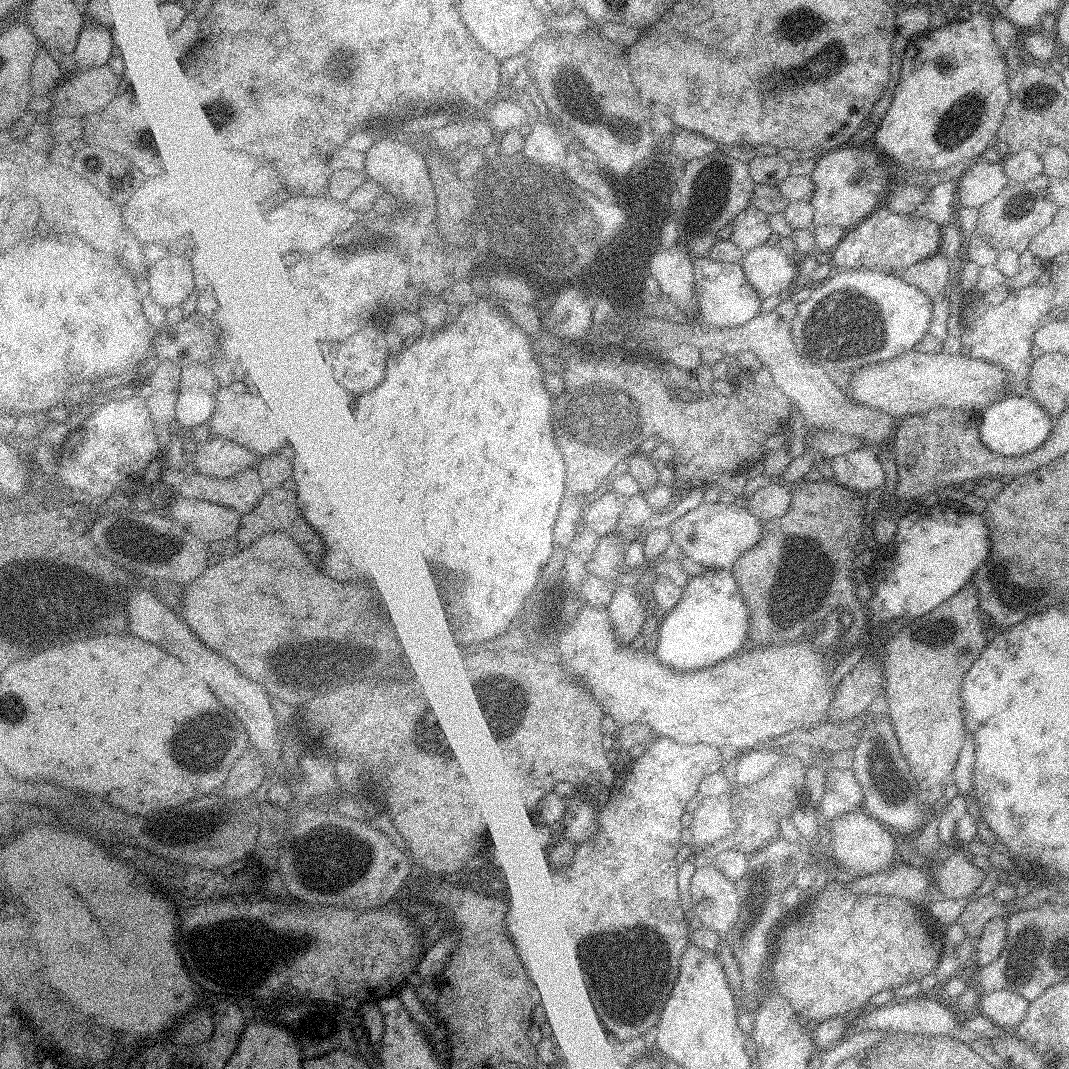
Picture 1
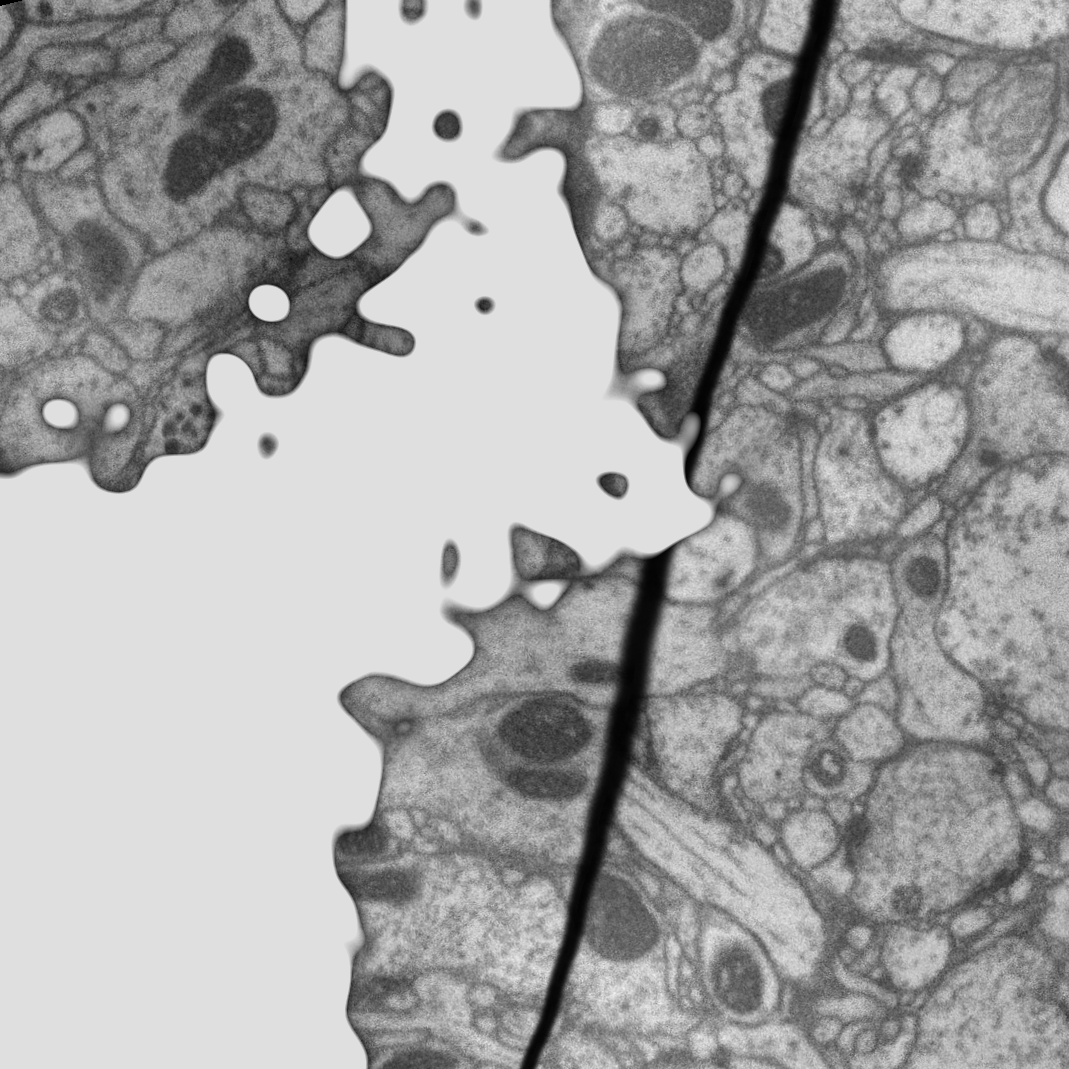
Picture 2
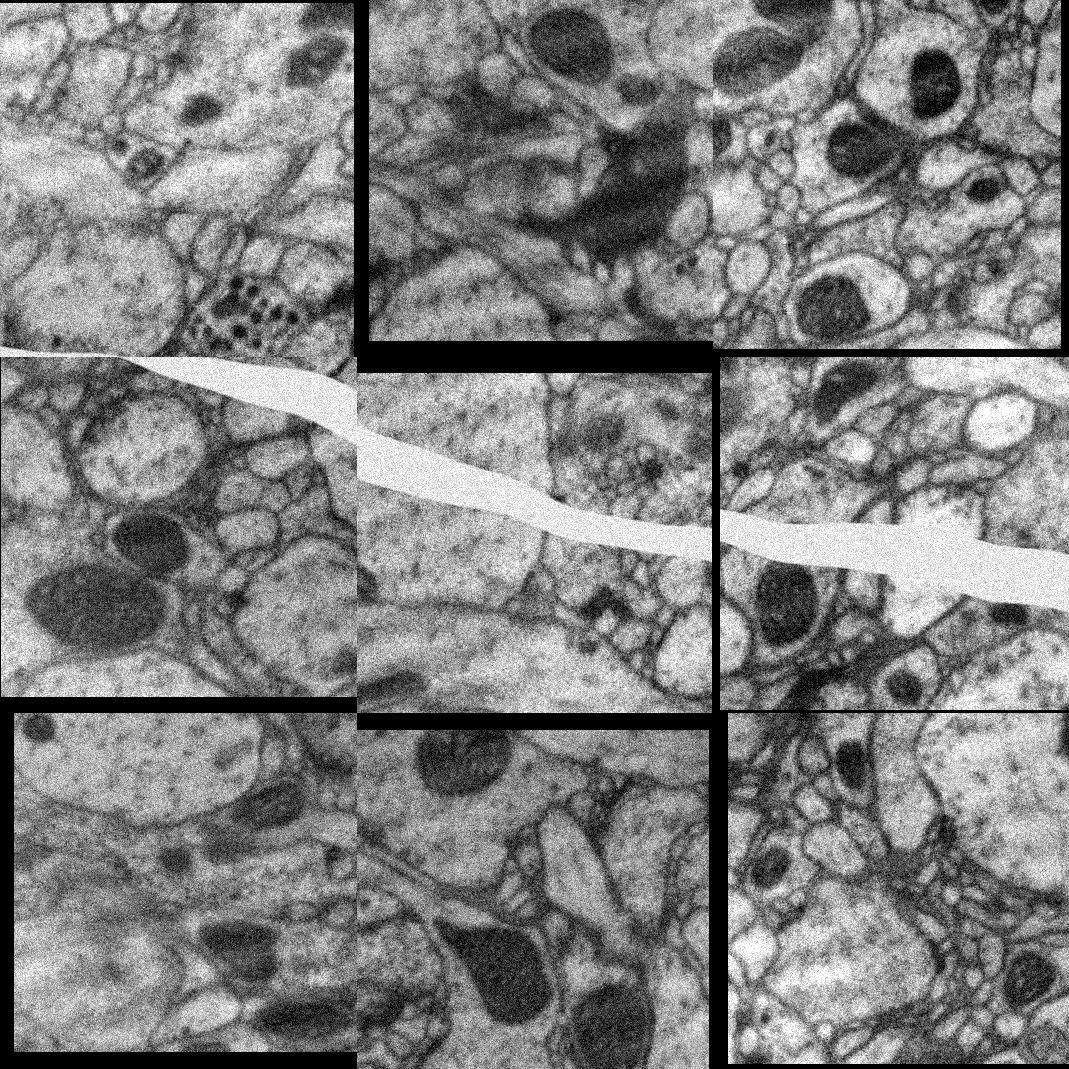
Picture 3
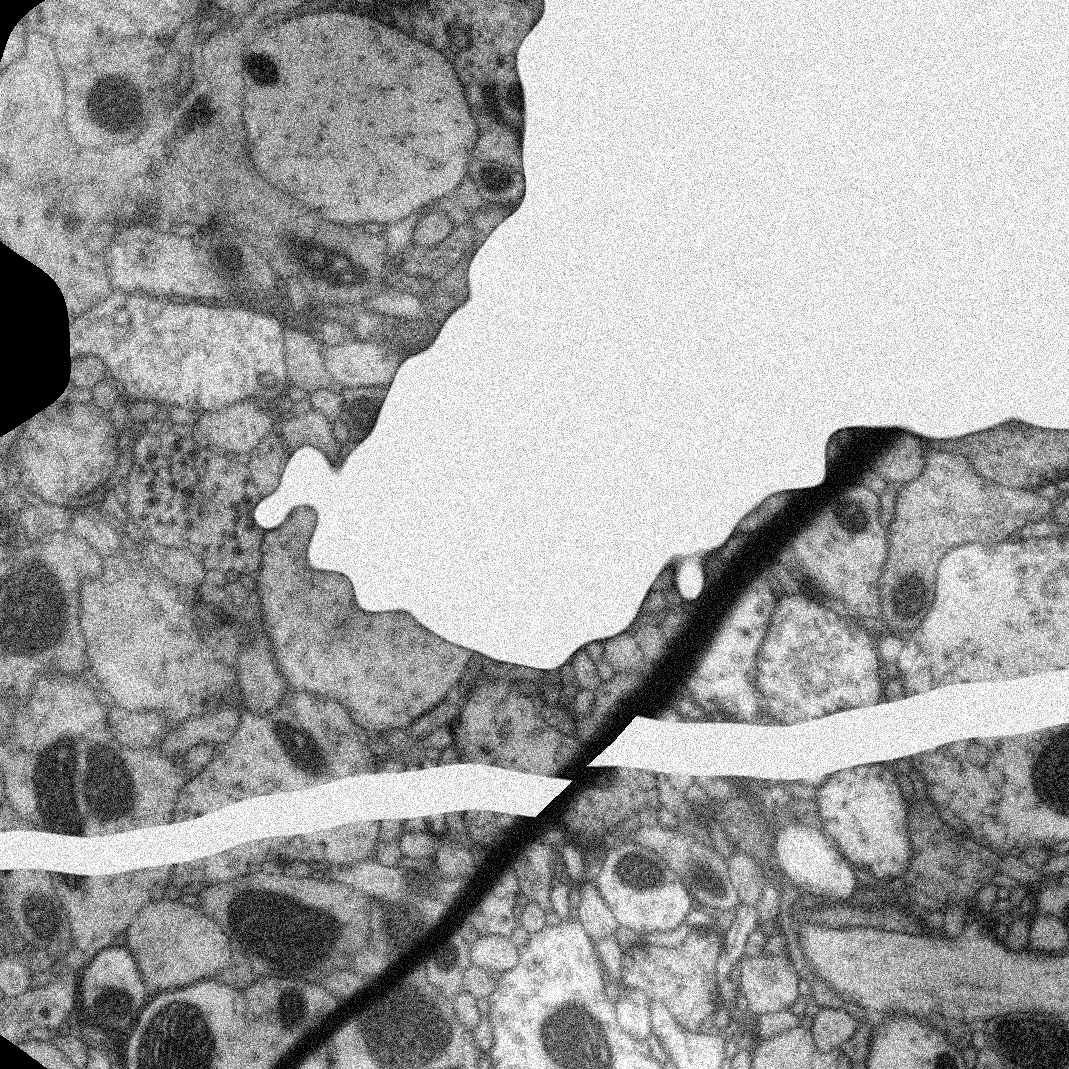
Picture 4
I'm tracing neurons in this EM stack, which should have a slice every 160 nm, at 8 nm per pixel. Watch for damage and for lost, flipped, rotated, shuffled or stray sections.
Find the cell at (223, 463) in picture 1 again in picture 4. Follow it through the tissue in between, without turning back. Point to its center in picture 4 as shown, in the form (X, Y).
(309, 436)

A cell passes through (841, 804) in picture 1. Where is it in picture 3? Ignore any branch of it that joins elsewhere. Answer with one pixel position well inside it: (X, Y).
(815, 809)

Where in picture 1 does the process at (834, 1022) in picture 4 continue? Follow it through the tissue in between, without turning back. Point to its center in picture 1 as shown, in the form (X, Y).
(1052, 379)

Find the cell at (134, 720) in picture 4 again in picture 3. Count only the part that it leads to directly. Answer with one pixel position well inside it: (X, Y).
(376, 115)

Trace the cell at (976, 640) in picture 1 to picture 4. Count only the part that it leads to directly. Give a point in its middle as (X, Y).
(954, 501)

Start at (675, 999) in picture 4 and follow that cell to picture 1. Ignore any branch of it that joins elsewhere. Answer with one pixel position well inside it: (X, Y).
(1012, 219)

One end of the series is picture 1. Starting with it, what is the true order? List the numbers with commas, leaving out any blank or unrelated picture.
1, 3, 2, 4

